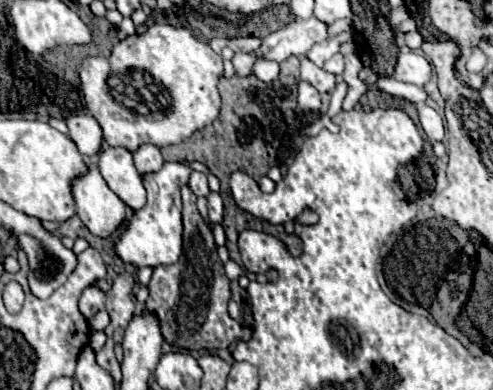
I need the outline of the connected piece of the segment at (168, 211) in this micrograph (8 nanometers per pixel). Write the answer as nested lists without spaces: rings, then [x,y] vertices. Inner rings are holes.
[[[166,162],[160,172],[144,176],[144,188],[148,192],[148,202],[142,210],[136,210],[128,228],[120,234],[116,242],[116,254],[138,268],[174,264],[182,254],[182,200],[180,188],[188,182],[192,168],[186,162]]]

